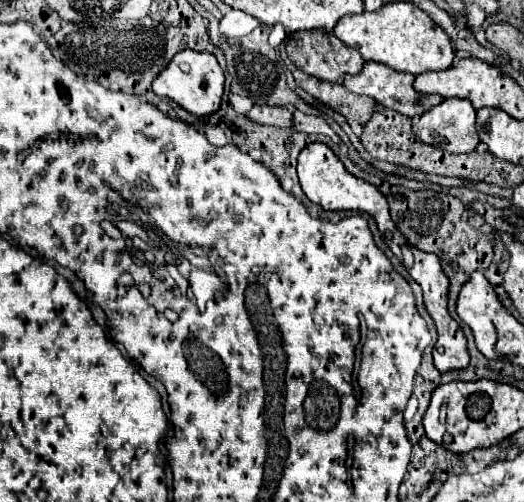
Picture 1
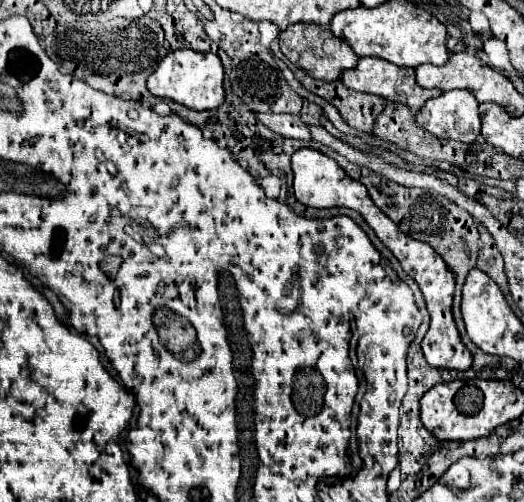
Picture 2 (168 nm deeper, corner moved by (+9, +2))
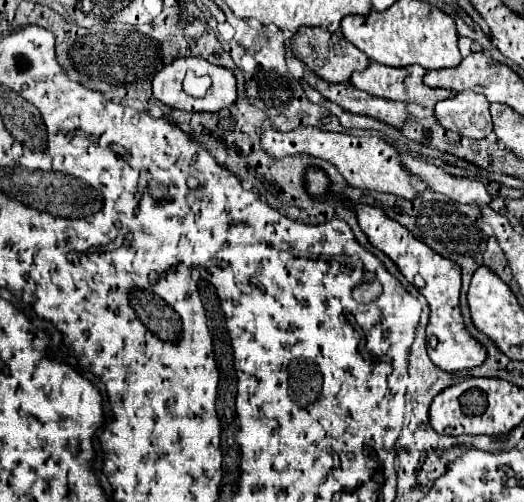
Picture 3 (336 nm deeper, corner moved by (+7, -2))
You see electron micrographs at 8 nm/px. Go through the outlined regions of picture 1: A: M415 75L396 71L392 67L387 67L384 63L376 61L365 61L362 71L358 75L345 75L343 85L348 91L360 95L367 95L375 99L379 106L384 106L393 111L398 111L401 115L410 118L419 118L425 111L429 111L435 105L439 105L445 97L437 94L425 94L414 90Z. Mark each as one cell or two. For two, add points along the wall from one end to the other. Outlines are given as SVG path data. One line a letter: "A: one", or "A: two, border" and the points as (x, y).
A: one

